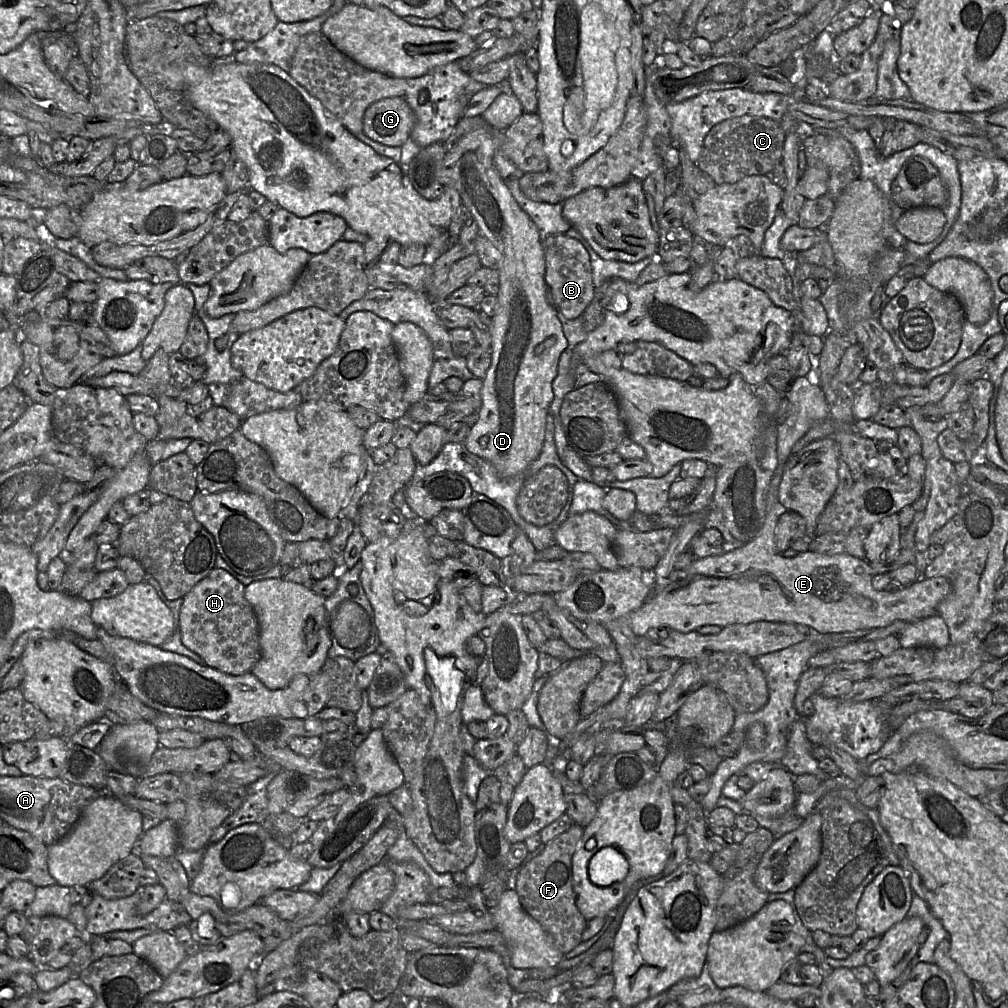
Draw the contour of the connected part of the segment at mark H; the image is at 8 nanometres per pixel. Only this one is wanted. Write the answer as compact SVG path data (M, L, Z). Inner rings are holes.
M213 568L182 600L179 631L182 643L204 659L204 664L225 673L240 675L250 672L261 657L260 628L256 615L245 599L245 585L221 568Z

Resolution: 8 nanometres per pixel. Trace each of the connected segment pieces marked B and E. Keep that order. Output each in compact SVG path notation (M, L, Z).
M552 234L542 240L545 256L545 282L552 303L565 318L572 320L580 317L595 298L592 282L590 256L582 243L565 234Z
M783 470L775 472L767 490L767 513L758 535L749 543L738 548L727 549L719 555L695 557L687 577L671 582L655 592L637 610L615 619L627 624L636 636L657 632L690 632L705 625L724 628L730 624L755 621L800 623L820 633L853 632L887 626L895 621L915 622L937 613L940 602L951 592L951 582L943 577L920 578L898 592L878 591L872 587L874 576L869 563L847 554L824 555L806 551L796 557L786 558L776 549L775 529L780 515L786 511L778 499Z

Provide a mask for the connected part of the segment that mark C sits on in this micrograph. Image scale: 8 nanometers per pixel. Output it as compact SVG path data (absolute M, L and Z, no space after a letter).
M752 115L730 118L714 126L706 135L696 166L708 174L717 185L733 184L747 176L767 175L782 163L785 137L786 133L780 123L773 119Z

